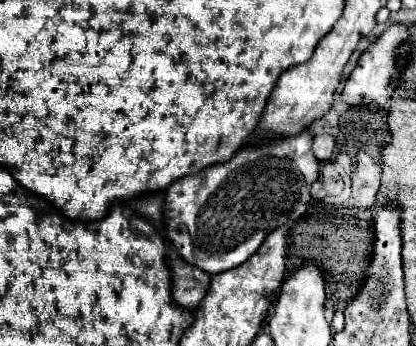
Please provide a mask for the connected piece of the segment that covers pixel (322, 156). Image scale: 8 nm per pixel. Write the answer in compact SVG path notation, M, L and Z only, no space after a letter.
M314 135L314 145L312 145L312 151L316 155L318 161L322 163L328 163L332 153L334 153L334 147L336 147L336 141L332 135Z

